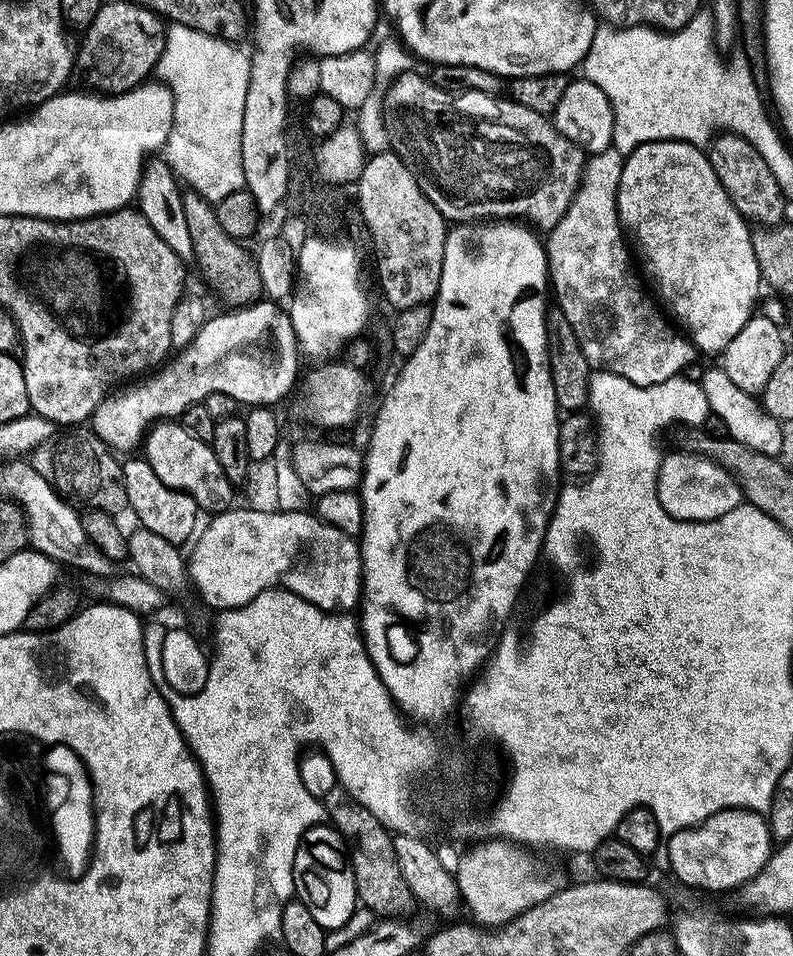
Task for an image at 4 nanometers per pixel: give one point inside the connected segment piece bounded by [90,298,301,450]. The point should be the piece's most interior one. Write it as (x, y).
(250, 351)

